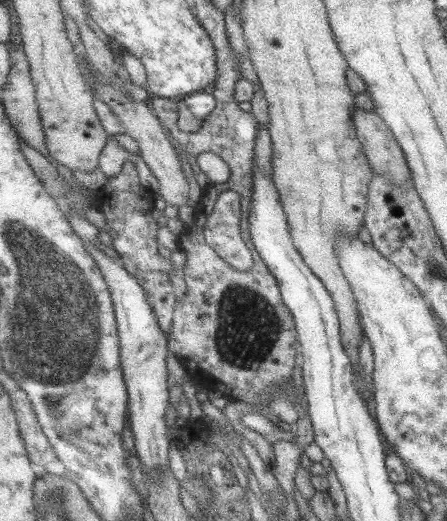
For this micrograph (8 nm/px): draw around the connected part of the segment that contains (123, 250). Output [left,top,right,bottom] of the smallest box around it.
[96,161,179,337]

